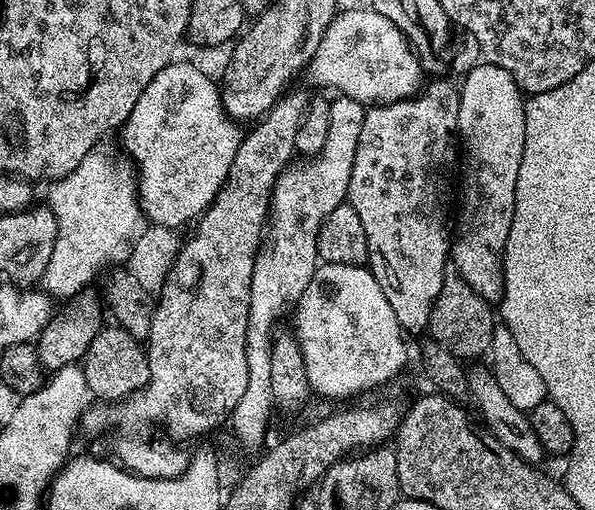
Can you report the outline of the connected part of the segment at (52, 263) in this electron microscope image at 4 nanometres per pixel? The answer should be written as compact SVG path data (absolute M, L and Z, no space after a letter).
M98 154L86 156L75 170L54 181L50 188L46 203L57 218L59 233L39 286L51 298L73 298L90 285L91 278L105 264L121 262L129 256L134 244L144 239L149 221L132 193L130 196L123 192L119 196L119 232L115 232L115 184L107 173L106 158Z

